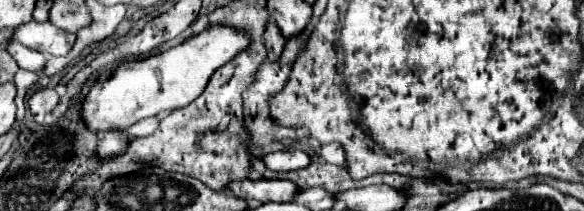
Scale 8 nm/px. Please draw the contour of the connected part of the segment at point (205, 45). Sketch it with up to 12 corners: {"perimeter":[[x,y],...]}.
{"perimeter":[[211,25],[123,61],[85,97],[93,131],[185,107],[249,33]]}

